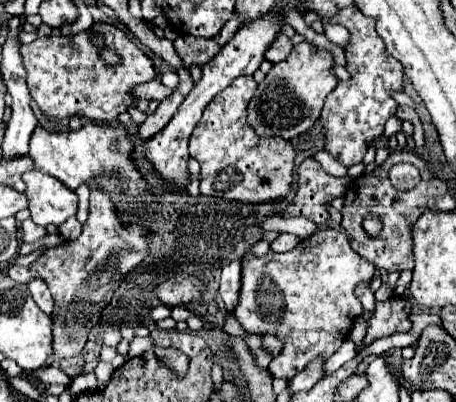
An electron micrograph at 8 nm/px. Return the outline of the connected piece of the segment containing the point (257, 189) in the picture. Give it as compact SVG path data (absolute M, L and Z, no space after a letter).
M237 77L205 107L203 117L191 135L189 153L201 163L203 195L215 195L243 203L263 203L281 199L289 191L295 159L291 143L281 137L257 137L245 121L245 109L255 89L257 83L253 77Z

